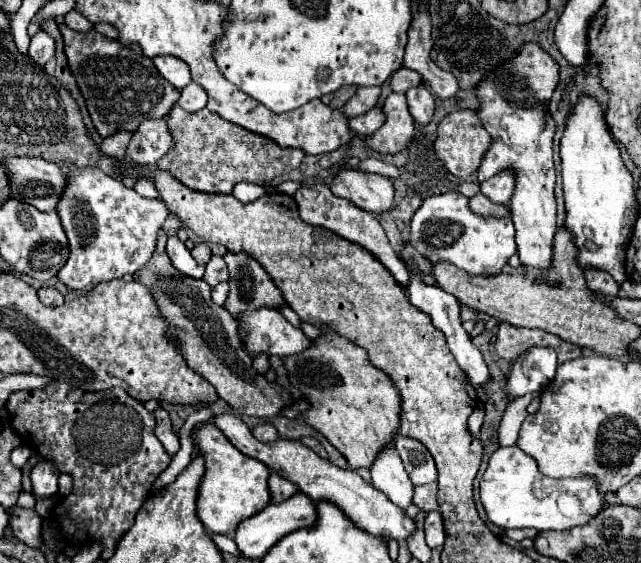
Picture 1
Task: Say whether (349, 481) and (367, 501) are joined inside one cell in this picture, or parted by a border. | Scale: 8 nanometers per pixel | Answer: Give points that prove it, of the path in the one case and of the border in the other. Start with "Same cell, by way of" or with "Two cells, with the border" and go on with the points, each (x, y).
Same cell, by way of (369, 498)

